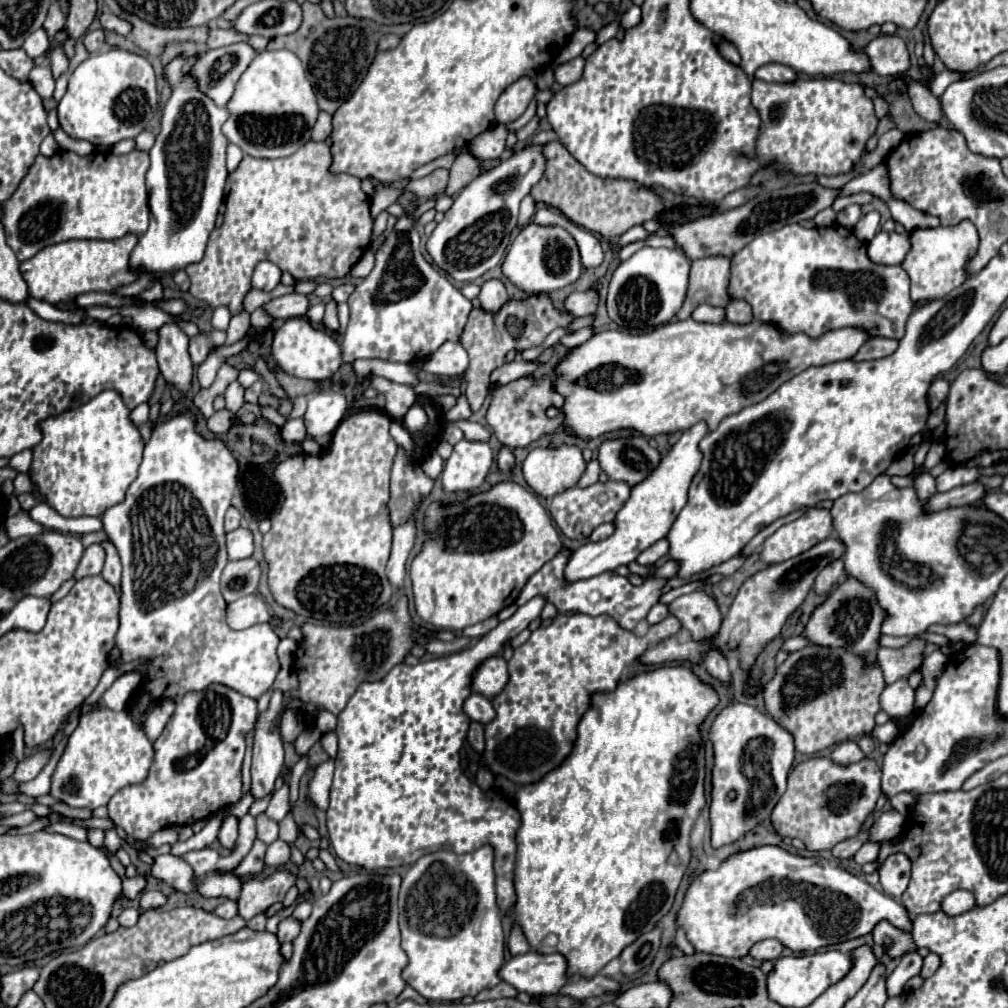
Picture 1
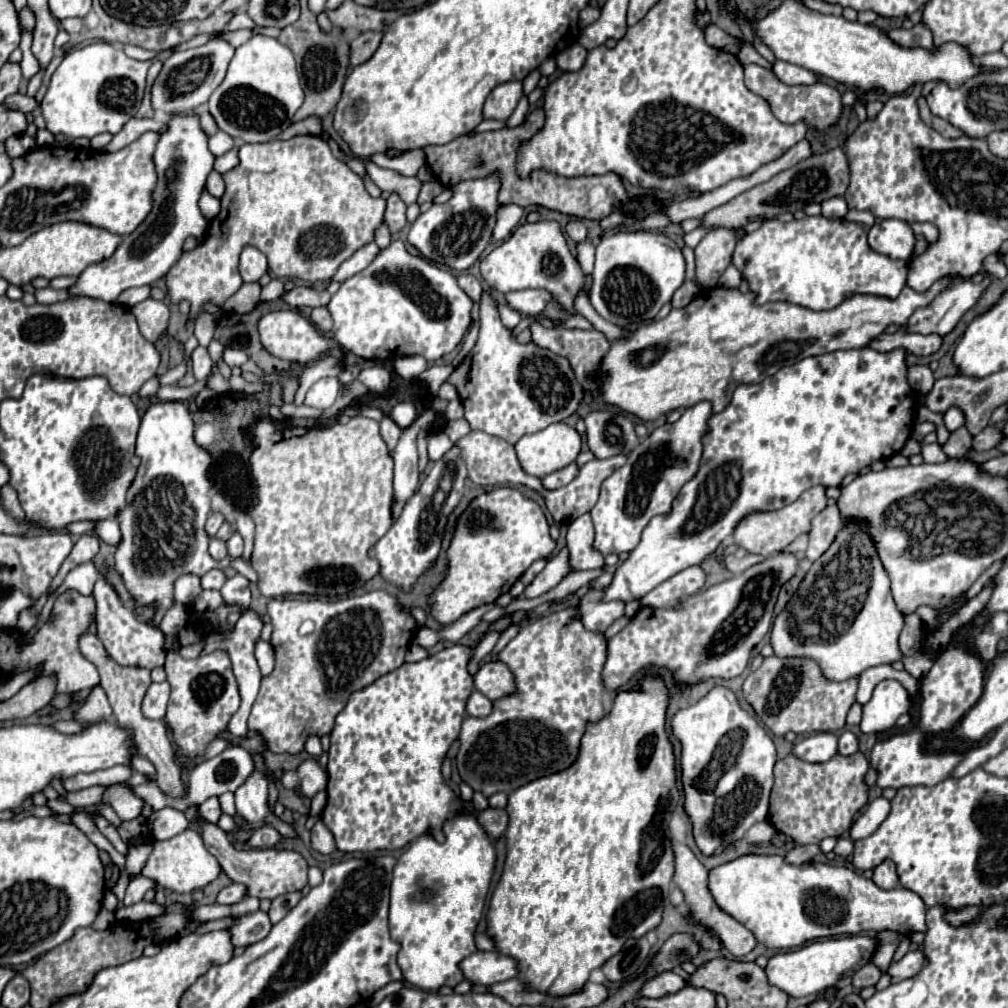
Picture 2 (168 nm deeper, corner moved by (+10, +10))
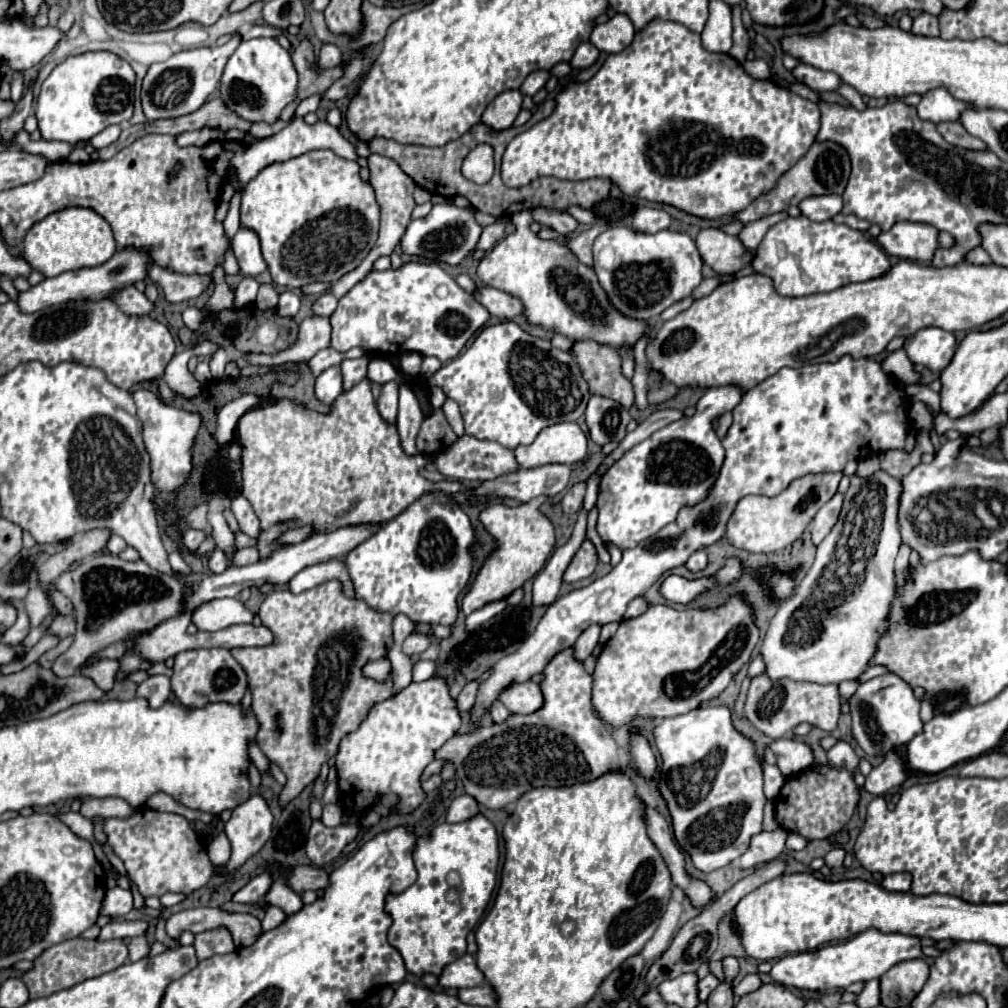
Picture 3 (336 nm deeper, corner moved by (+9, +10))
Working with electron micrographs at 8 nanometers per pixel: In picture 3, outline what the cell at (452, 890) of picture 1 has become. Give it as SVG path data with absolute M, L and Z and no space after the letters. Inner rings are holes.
M481 813L473 815L471 819L467 819L463 823L441 823L437 827L433 827L429 835L417 839L415 851L413 851L413 861L415 861L415 867L417 867L417 873L419 873L417 881L401 893L389 893L387 901L385 901L385 911L393 919L393 925L389 929L389 943L403 957L405 967L407 967L409 973L413 973L417 977L433 973L433 975L439 977L443 973L443 967L447 967L447 963L465 955L467 935L481 921L481 917L485 913L485 907L491 899L491 893L493 893L493 887L495 887L497 863L499 863L497 831L495 831L493 823ZM451 871L459 873L459 883L455 887L447 881L447 875ZM451 889L455 889L459 893L457 903L451 903L451 901L445 899L447 891L451 891Z

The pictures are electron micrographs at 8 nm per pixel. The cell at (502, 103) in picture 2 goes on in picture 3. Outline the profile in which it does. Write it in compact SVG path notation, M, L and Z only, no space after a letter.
M503 91L499 93L485 109L483 113L483 123L493 127L495 131L503 131L509 129L517 117L517 113L521 111L521 101L523 95L521 91Z

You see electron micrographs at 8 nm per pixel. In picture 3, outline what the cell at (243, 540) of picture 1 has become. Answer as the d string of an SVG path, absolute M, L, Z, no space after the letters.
M215 549L211 553L211 557L209 557L209 569L213 573L223 573L227 569L227 557L225 557L225 553L221 549Z

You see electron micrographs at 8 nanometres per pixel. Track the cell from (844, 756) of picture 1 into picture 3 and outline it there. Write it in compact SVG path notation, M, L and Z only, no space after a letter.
M777 739L771 743L771 751L777 757L777 765L785 777L809 769L815 763L815 753L809 743L801 739Z

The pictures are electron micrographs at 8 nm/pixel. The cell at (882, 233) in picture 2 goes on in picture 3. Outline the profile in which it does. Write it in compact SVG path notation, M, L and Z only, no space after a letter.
M895 223L889 231L879 233L877 245L891 257L929 263L937 249L937 229L927 223Z

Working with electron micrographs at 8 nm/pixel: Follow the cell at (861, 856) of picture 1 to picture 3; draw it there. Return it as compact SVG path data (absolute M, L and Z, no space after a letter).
M833 847L827 855L825 855L825 863L827 867L841 867L845 859L845 849L843 847Z

